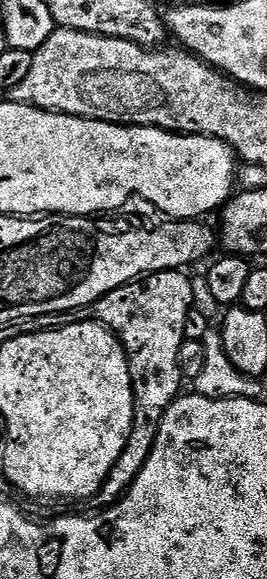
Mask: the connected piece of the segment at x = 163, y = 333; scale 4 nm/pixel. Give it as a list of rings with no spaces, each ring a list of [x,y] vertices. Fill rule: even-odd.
[[[183,270],[154,272],[151,276],[133,280],[105,294],[93,306],[94,319],[111,329],[127,351],[127,361],[131,363],[131,381],[135,387],[135,425],[121,458],[117,458],[117,466],[113,466],[98,494],[100,505],[118,504],[119,499],[131,489],[147,465],[163,415],[181,395],[179,387],[185,384],[185,377],[179,359],[185,341],[185,322],[193,310],[194,304],[191,303],[197,299],[192,277],[187,275]]]

